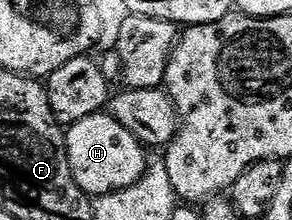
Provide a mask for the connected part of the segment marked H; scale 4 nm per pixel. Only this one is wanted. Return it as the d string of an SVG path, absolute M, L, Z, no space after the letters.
M106 111L94 112L89 118L81 118L65 132L67 157L77 186L92 198L107 196L133 186L143 177L149 163L145 148L138 138L130 133Z

